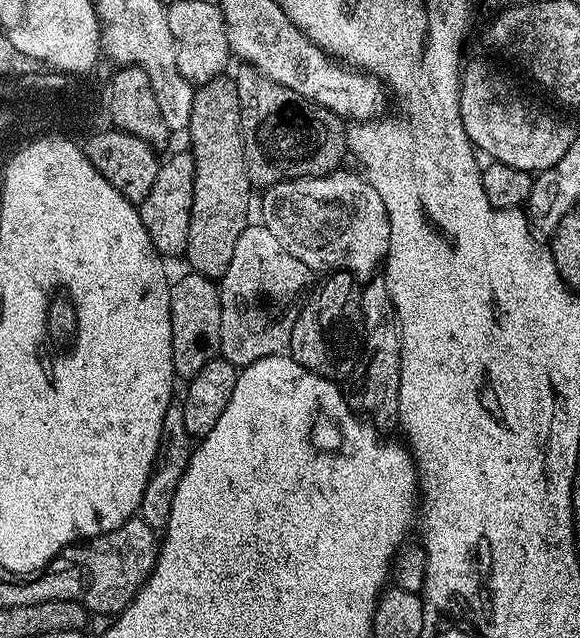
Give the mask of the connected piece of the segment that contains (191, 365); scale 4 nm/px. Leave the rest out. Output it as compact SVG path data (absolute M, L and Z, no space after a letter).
M192 270L186 276L172 281L169 290L171 306L171 338L173 339L173 370L178 377L191 378L207 366L207 362L218 359L219 310L221 294L218 285L208 276L201 276Z

